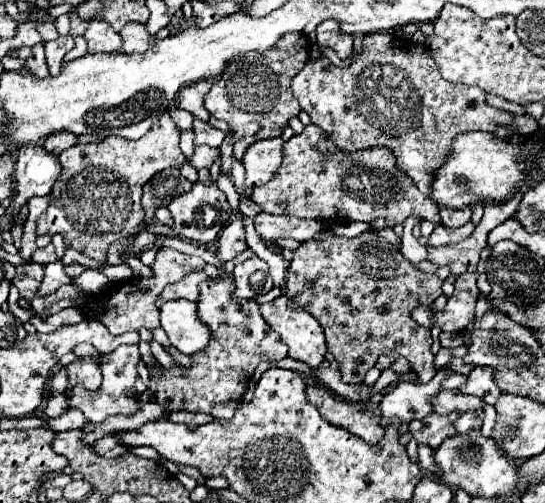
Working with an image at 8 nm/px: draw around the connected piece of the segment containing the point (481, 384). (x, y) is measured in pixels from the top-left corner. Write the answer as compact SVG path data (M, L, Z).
M475 366L471 374L467 376L467 382L459 388L461 394L471 394L481 398L487 404L495 404L501 396L499 388L495 386L495 370L487 370L481 366Z

